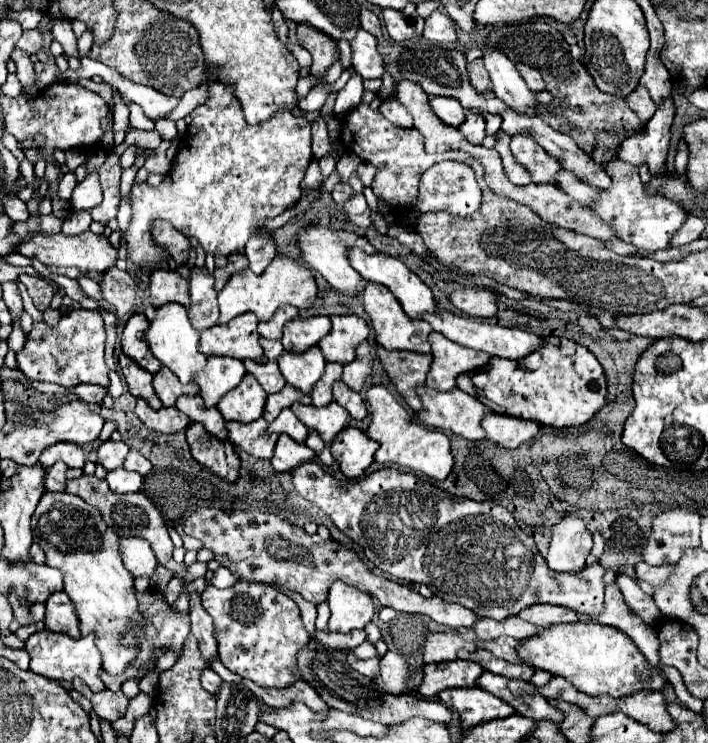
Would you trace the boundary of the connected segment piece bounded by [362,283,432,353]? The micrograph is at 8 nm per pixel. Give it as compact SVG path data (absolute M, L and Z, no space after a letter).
M366 283L364 291L362 291L362 303L364 303L364 309L372 321L374 331L376 331L378 345L382 345L386 349L404 349L404 351L416 351L416 353L430 353L432 351L430 343L428 343L428 335L432 333L432 327L426 321L408 319L408 315L404 315L396 297L384 285Z

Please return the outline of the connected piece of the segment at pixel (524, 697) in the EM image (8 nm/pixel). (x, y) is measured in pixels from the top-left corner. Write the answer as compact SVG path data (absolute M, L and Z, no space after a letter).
M484 671L484 677L478 679L478 687L490 691L492 695L500 697L508 705L516 709L516 713L536 719L536 721L554 721L560 723L564 721L564 715L554 709L546 697L542 697L532 683L526 681L516 681L516 679L506 679L500 675L494 675L490 671Z

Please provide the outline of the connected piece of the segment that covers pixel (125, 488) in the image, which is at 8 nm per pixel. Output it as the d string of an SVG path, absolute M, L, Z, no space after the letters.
M124 467L108 473L106 481L110 485L110 491L114 493L136 493L142 487L142 477L136 473L128 473Z

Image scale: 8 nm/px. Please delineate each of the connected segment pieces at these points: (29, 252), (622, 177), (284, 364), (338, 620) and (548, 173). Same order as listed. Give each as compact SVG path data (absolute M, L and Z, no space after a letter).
M84 231L80 235L66 235L66 233L34 233L28 241L16 245L18 253L22 253L28 259L38 259L44 265L56 265L56 267L78 267L82 271L96 269L106 271L116 263L116 249L108 243L104 235L94 235L92 231Z
M612 163L612 167L606 165L606 173L612 177L612 187L600 191L600 197L588 205L596 211L596 215L604 217L606 223L612 223L616 227L616 233L622 241L636 245L644 251L658 251L668 249L672 235L678 233L678 229L688 219L686 211L682 207L676 207L670 199L660 199L660 195L644 195L640 191L642 181L638 177L638 169L630 163Z
M320 347L308 349L306 355L290 355L288 351L284 351L278 359L278 367L288 385L300 389L302 393L310 393L324 373L326 359Z
M334 581L328 593L330 603L330 631L350 633L352 629L362 629L374 615L372 597L352 585Z
M512 135L512 155L514 159L526 167L532 175L532 181L534 183L552 183L552 185L558 185L554 179L550 177L556 177L560 171L562 171L562 165L558 159L550 157L538 143L534 143L528 135Z

